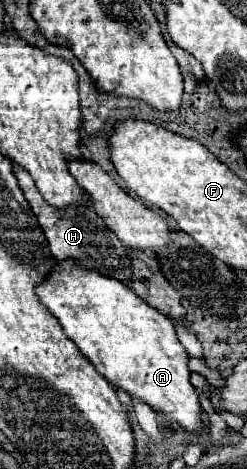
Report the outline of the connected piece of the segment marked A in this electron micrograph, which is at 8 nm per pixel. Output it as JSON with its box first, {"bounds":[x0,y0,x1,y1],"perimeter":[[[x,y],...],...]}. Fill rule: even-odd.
{"bounds":[37,261,203,437],"perimeter":[[[65,261],[53,269],[51,279],[37,287],[37,295],[41,303],[59,319],[67,337],[79,347],[79,351],[93,363],[93,367],[113,385],[127,391],[141,403],[147,403],[157,413],[175,421],[185,433],[199,437],[203,433],[201,423],[201,401],[199,391],[191,383],[191,369],[187,367],[189,355],[181,341],[177,339],[175,325],[161,315],[157,309],[149,307],[143,299],[139,299],[129,287],[109,279],[105,275],[97,275],[97,271],[89,271],[81,267],[81,263]]]}

